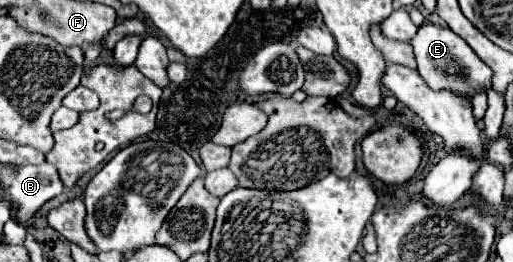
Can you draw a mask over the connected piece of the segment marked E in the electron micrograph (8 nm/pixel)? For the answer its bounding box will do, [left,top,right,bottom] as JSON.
[411,24,493,98]

